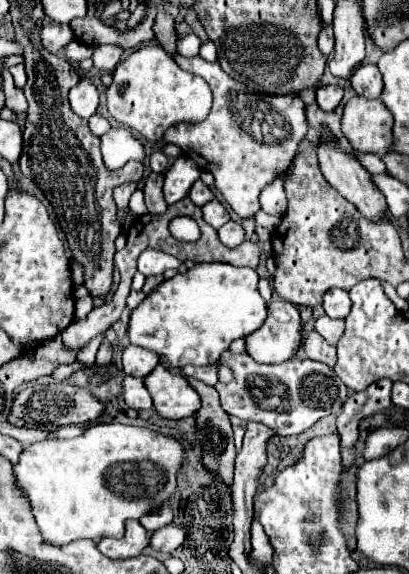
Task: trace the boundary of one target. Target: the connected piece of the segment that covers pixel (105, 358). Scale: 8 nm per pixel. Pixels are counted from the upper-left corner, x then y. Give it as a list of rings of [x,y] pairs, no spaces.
[[[105,339],[97,351],[97,365],[109,365],[113,359],[113,347],[111,343]]]

